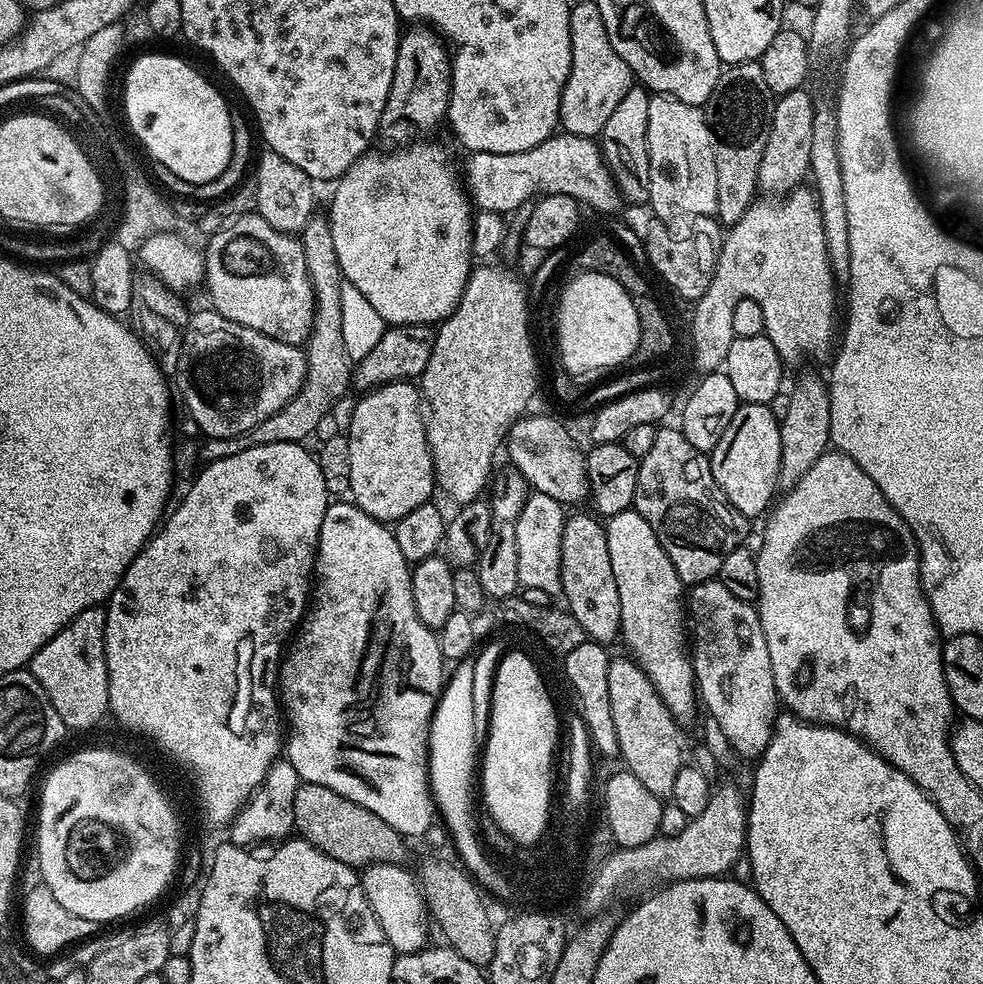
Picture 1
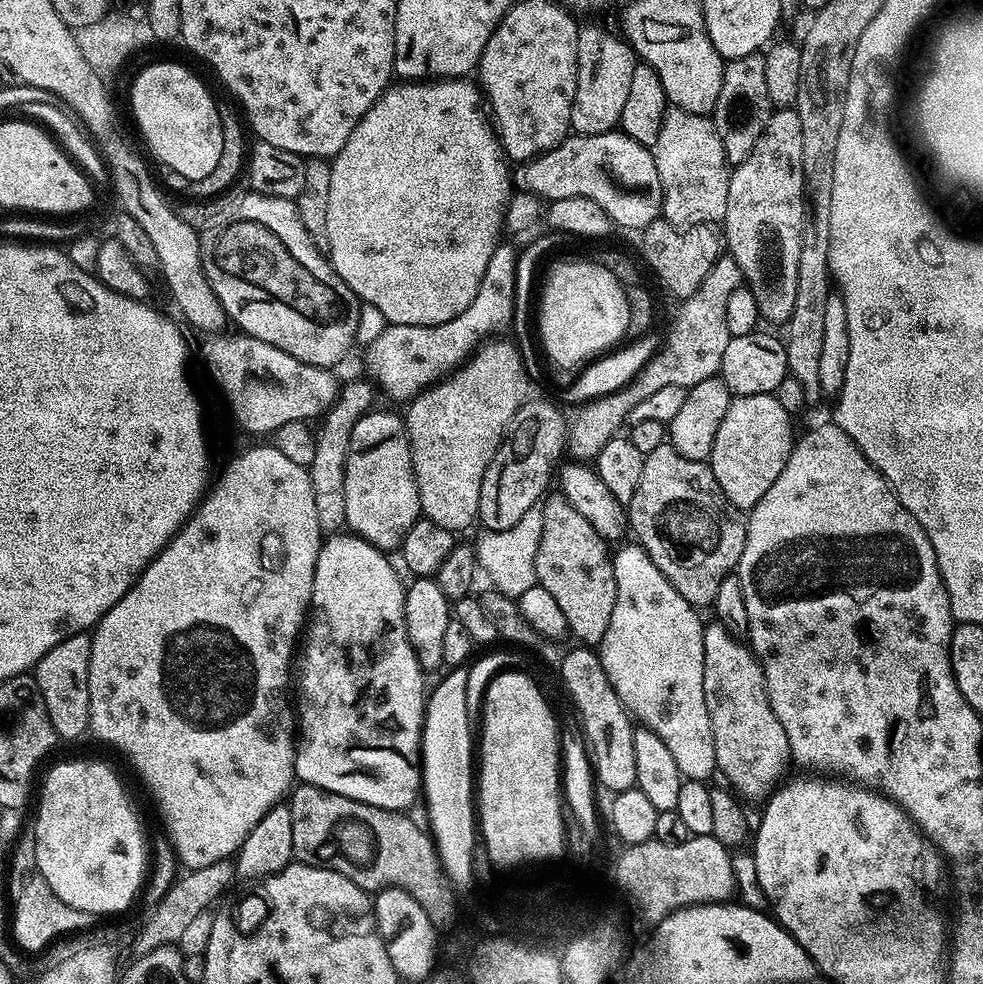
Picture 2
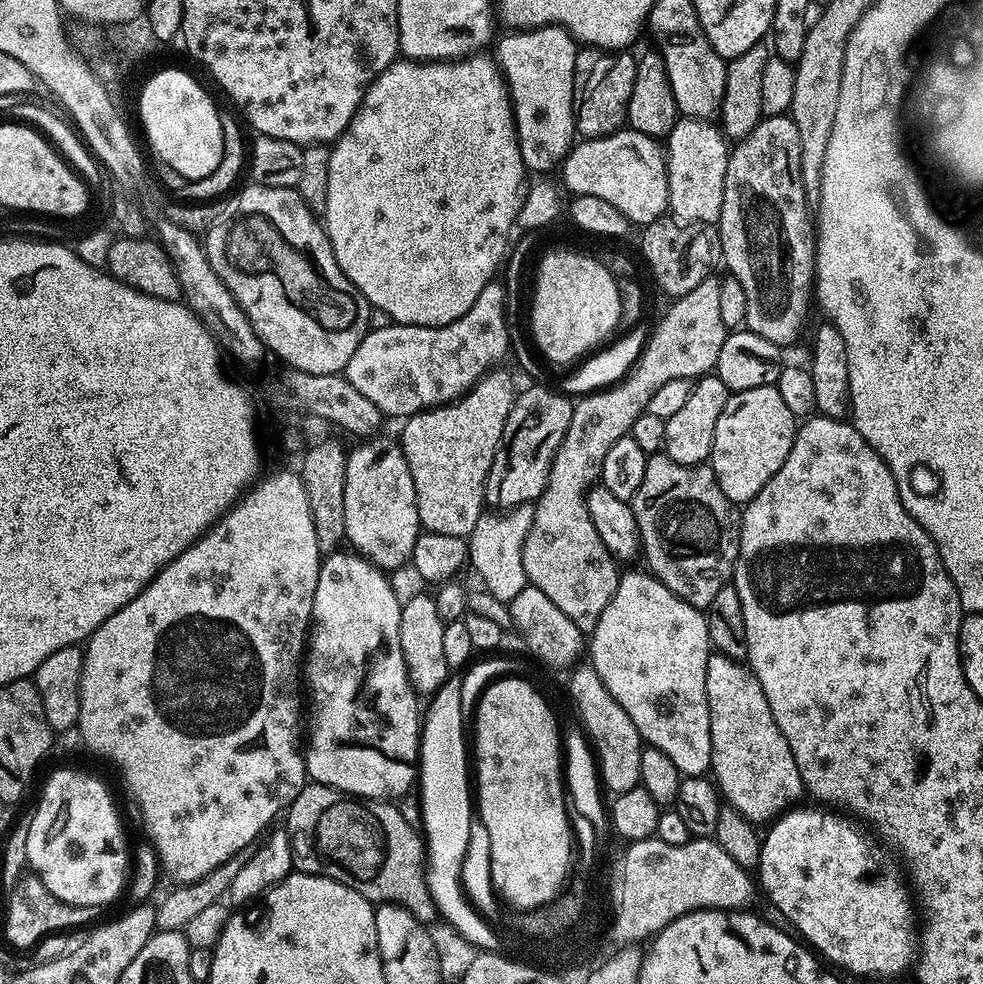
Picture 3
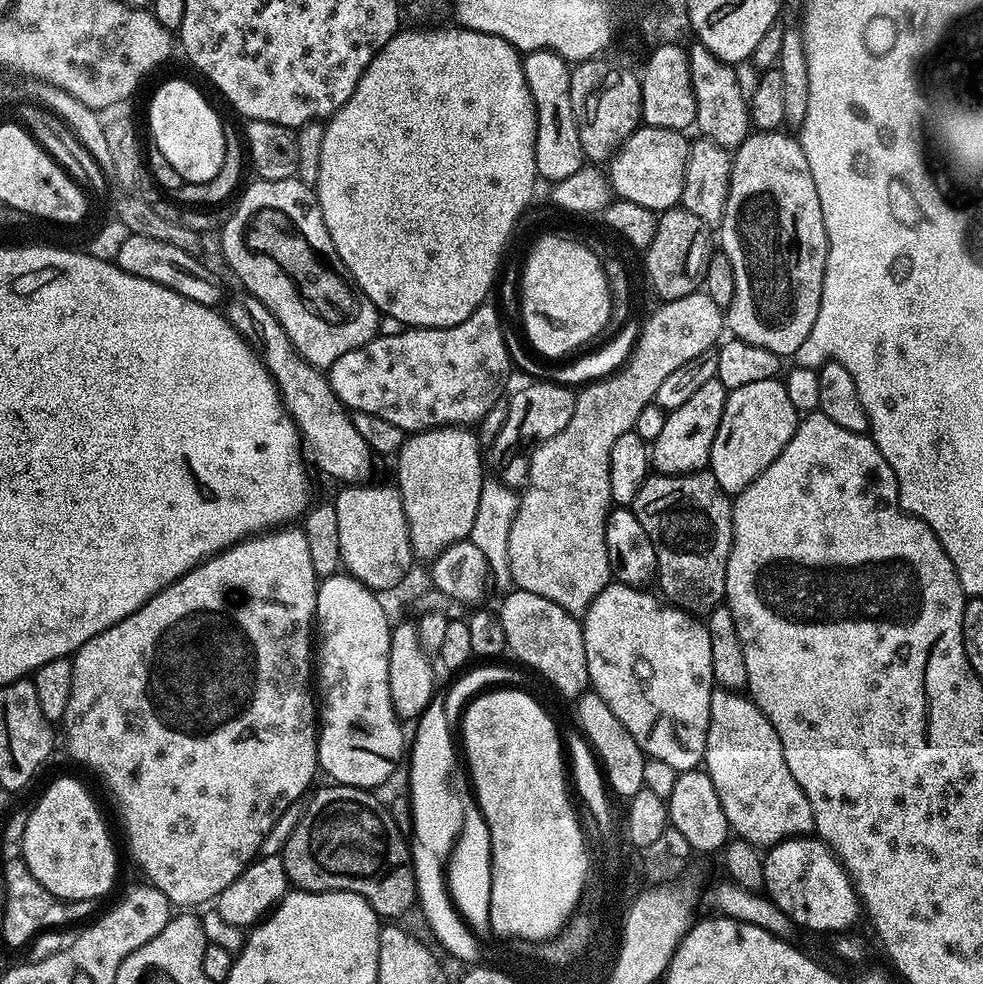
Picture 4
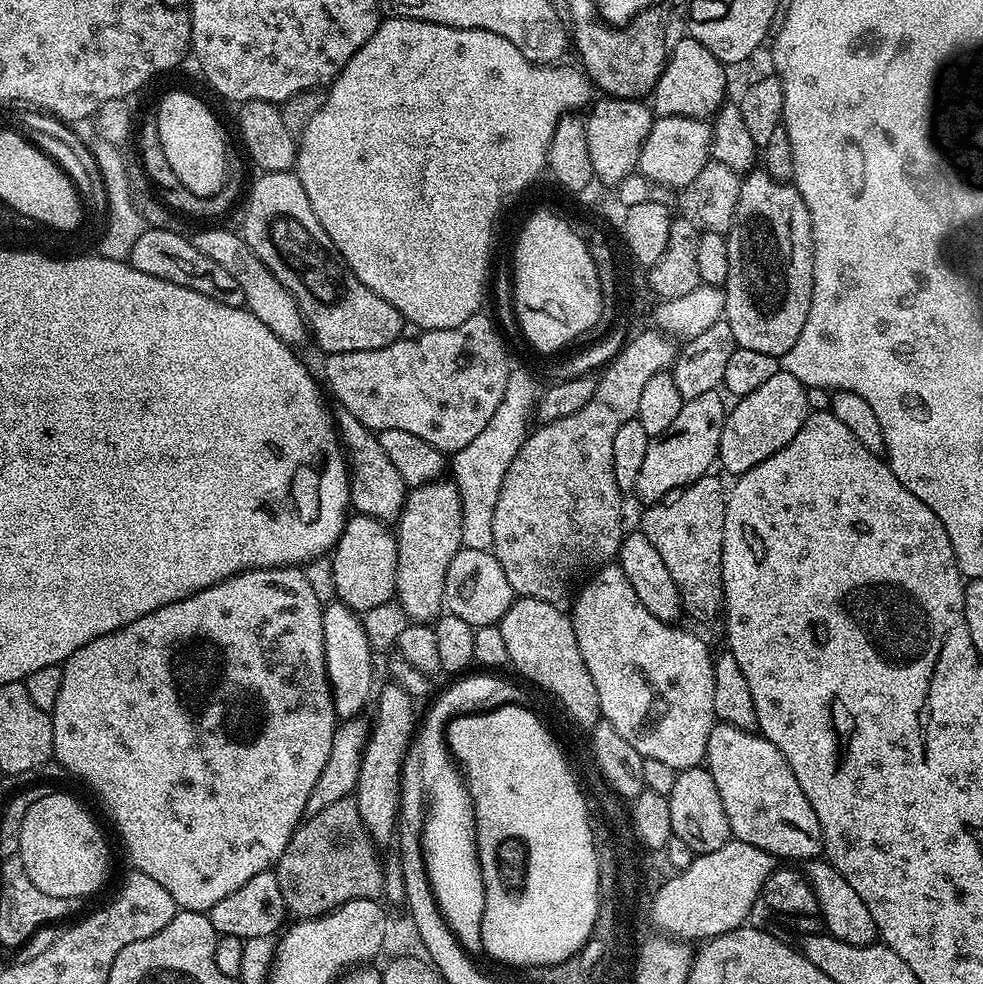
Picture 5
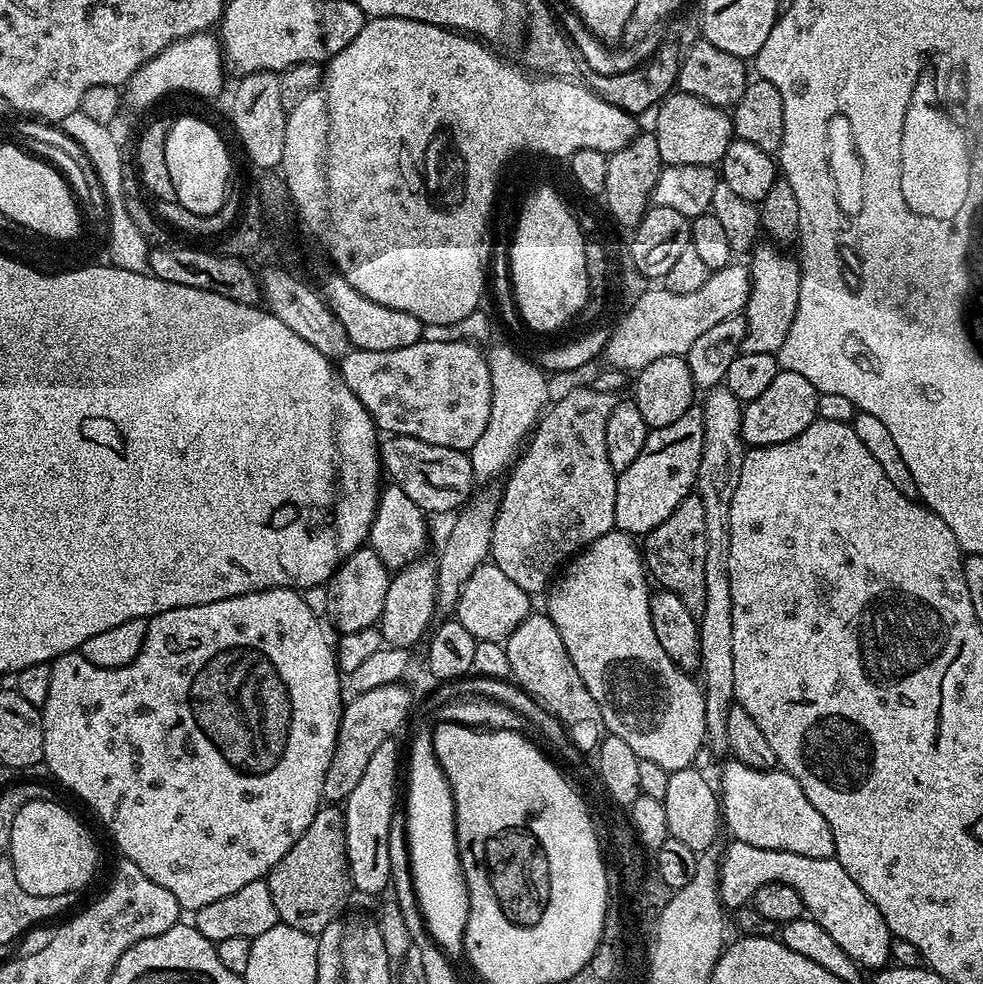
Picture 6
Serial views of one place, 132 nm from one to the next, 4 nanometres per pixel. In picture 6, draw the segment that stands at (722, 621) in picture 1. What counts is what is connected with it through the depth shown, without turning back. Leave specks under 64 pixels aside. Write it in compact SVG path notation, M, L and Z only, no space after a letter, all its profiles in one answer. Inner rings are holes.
M732 758L720 772L718 795L722 824L732 831L732 840L750 842L750 846L766 850L790 850L790 854L806 854L806 858L835 857L834 834L826 818L810 806L810 798L802 794L802 786L798 786L789 772L754 770Z

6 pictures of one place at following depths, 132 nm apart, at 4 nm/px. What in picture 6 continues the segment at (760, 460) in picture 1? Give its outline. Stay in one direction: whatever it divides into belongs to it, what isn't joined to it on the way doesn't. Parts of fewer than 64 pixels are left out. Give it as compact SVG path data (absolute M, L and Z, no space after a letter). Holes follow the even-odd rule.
M780 371L774 378L774 382L770 382L770 387L761 396L743 405L740 433L745 445L761 448L790 442L790 438L798 438L802 430L806 430L818 419L816 415L817 395L815 386L806 382L802 374Z

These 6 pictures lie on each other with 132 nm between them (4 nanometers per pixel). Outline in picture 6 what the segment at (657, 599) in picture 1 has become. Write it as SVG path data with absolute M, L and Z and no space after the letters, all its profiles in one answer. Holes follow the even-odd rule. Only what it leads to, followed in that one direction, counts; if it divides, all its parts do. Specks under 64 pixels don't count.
M613 530L602 534L602 538L598 538L592 544L589 544L559 573L558 579L546 592L546 597L548 596L546 615L550 618L550 622L554 622L554 626L558 626L558 634L562 634L562 642L566 645L566 654L570 654L570 662L574 662L574 666L578 670L578 678L582 678L582 682L586 682L586 690L590 690L594 702L598 702L598 710L602 710L605 729L611 735L622 738L622 742L626 742L626 746L630 746L630 750L634 750L634 754L639 760L655 762L655 764L662 766L671 774L683 768L693 767L695 760L692 759L699 754L700 747L705 747L706 702L704 701L703 687L697 681L695 684L692 681L693 677L689 673L683 672L672 661L670 654L666 654L666 650L662 650L658 637L654 634L654 626L650 622L650 602L648 601L650 587L648 588L648 584L650 585L650 576L646 571L646 565L642 559L642 552L637 541L629 536L627 532Z

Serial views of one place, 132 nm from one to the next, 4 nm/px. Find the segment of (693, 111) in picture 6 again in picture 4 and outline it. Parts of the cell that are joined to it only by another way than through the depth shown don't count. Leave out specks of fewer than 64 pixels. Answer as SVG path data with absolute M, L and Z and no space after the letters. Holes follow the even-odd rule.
M641 126L632 137L616 151L610 161L606 175L612 185L613 193L621 200L638 202L651 212L661 213L667 208L680 204L680 195L684 185L684 175L688 165L690 140L684 132L675 132L665 128Z

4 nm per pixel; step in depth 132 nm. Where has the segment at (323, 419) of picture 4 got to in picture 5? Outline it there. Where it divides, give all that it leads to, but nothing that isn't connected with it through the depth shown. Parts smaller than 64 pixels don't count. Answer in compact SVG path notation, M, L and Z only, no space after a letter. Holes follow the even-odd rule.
M337 411L334 419L350 465L348 498L351 507L361 516L385 522L399 521L400 511L404 509L404 499L408 497L410 488L404 483L402 474L398 474L394 462L386 458L386 450L382 450L379 435L346 411Z

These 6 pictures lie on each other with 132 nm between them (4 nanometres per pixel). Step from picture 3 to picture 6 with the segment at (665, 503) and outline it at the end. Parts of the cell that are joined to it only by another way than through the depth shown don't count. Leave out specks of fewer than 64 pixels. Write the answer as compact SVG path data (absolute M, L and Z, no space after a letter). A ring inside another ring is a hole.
M700 496L682 498L674 514L643 537L642 559L651 579L657 580L663 591L678 594L690 614L697 618L702 614L706 606L706 513Z

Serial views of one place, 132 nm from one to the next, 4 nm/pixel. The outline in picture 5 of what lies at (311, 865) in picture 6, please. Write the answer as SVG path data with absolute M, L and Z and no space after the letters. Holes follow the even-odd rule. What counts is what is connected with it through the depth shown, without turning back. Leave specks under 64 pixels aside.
M352 798L333 802L318 814L305 819L290 838L286 850L282 850L282 858L274 866L274 871L278 878L278 890L282 890L285 909L301 920L333 912L351 900L379 897L384 891L384 869L377 845L373 844L371 836L365 831L358 806Z

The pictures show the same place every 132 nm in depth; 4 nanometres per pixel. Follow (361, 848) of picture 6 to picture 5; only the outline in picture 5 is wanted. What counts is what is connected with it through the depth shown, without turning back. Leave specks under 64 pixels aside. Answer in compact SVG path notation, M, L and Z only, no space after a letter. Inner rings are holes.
M395 682L388 685L380 692L380 701L376 704L376 721L370 724L367 733L367 744L364 747L364 755L361 758L358 770L357 784L354 799L358 806L360 821L364 823L364 829L371 836L373 844L377 846L388 846L393 843L398 832L398 813L400 811L400 786L404 775L404 762L410 755L408 747L414 744L414 733L418 728L418 714L412 709L414 697L408 691Z

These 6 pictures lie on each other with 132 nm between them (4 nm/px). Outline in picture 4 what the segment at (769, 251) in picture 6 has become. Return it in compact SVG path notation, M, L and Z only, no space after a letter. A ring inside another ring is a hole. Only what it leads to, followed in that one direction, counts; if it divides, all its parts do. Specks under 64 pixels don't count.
M756 130L738 145L732 156L732 173L728 183L726 210L720 219L718 231L720 231L719 251L724 252L726 258L730 258L730 266L734 270L734 298L726 310L727 331L735 339L750 342L754 346L762 346L762 350L770 350L775 356L781 358L795 357L798 346L802 346L802 342L806 342L810 330L814 330L814 318L818 318L818 306L822 302L822 282L824 281L826 258L828 257L828 239L826 238L826 226L822 222L822 206L818 202L818 190L814 187L814 178L810 174L810 166L806 162L800 141L795 135L784 130L770 132Z

